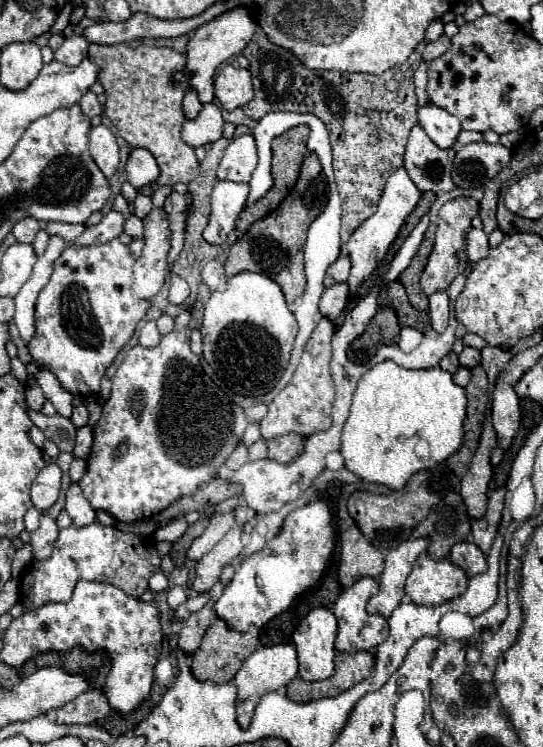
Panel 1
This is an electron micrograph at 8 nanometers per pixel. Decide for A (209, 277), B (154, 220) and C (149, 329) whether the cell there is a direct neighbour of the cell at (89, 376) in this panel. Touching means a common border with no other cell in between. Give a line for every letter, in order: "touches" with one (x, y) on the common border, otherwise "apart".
A: apart
B: touches (140, 299)
C: touches (139, 334)

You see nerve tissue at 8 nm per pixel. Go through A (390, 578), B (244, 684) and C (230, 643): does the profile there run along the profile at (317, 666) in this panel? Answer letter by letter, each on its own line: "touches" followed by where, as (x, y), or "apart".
A: apart
B: touches (296, 657)
C: apart

